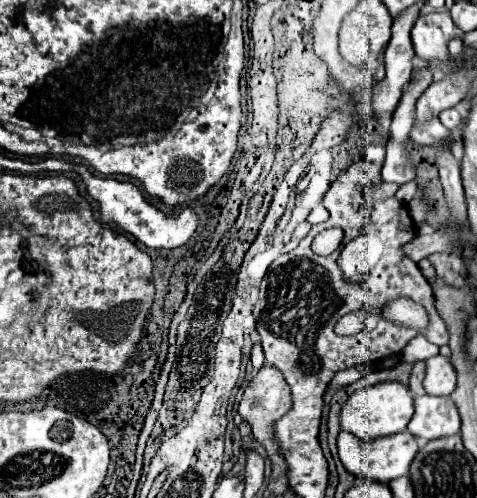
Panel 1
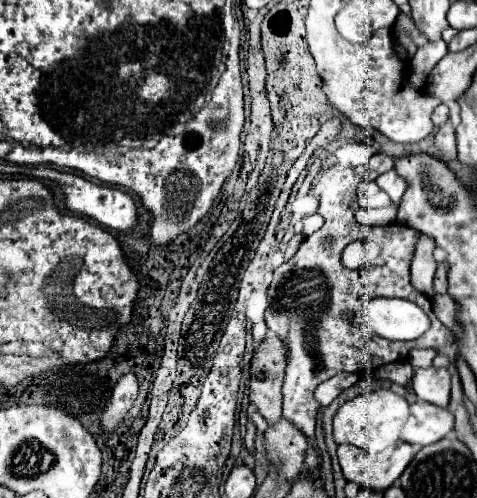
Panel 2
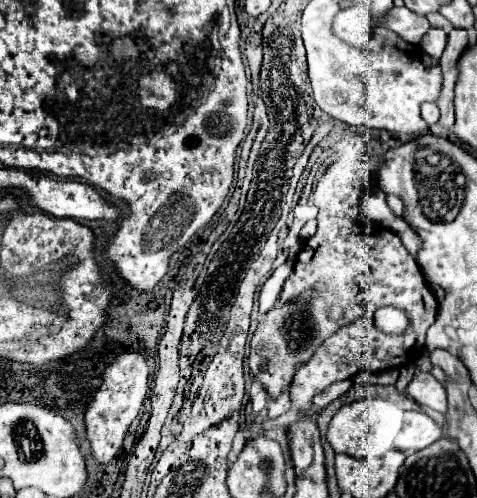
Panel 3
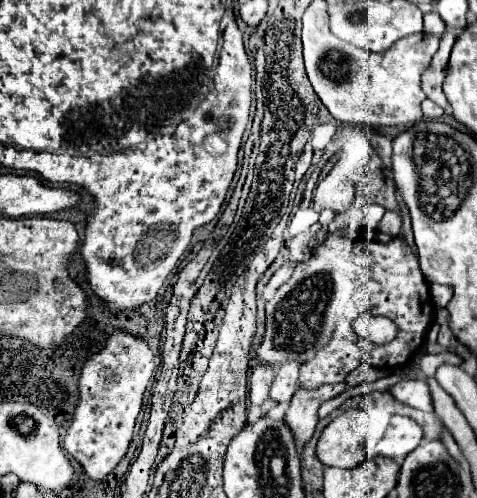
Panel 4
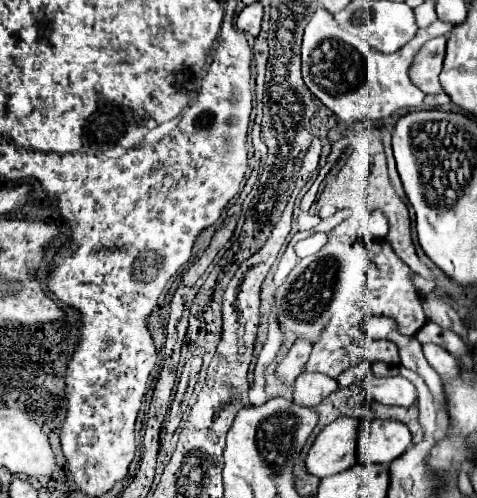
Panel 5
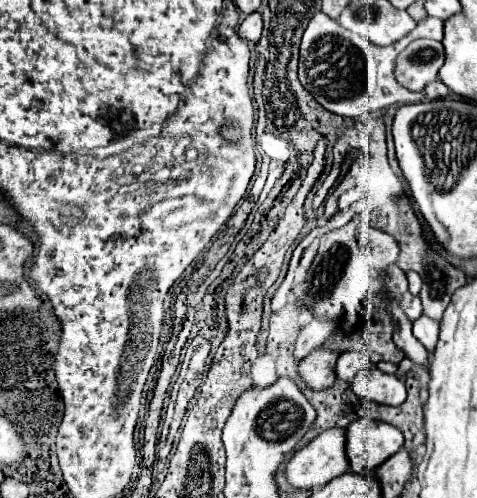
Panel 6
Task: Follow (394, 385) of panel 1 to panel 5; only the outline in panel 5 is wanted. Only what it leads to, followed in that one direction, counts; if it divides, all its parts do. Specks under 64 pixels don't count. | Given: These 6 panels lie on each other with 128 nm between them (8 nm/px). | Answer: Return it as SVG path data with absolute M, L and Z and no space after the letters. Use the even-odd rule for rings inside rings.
M340 418L328 424L314 440L306 468L310 474L324 478L344 472L356 464L356 432L360 420Z

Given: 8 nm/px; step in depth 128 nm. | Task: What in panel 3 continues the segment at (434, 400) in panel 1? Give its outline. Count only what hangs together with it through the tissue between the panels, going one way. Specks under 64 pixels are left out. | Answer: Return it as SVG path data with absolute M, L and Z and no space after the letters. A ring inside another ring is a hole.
M410 410L404 416L404 428L398 434L394 446L406 454L414 454L444 436L444 428L440 428L428 414Z

